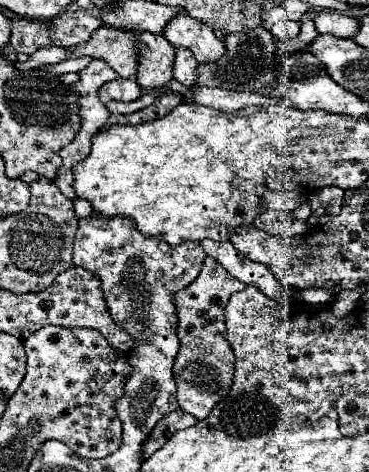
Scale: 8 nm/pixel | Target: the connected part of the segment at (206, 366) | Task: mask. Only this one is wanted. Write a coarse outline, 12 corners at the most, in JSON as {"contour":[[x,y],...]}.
{"contour":[[207,257],[177,293],[181,411],[205,419],[233,383],[223,307],[243,291]]}

